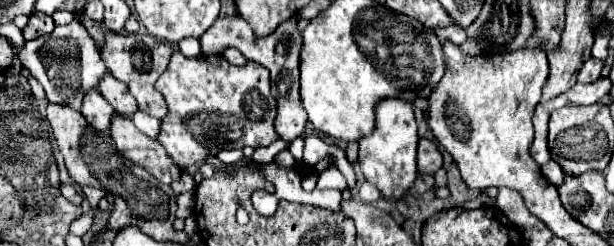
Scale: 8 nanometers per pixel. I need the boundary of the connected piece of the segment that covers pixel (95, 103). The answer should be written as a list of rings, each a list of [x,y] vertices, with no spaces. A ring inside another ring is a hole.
[[[90,90],[84,98],[82,104],[82,116],[86,118],[86,122],[98,130],[98,132],[108,132],[110,128],[110,118],[112,118],[114,110],[112,106],[102,98],[102,94],[98,90]]]

